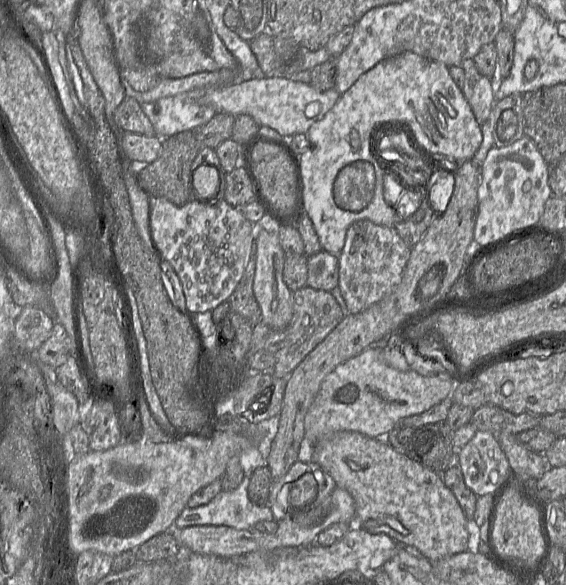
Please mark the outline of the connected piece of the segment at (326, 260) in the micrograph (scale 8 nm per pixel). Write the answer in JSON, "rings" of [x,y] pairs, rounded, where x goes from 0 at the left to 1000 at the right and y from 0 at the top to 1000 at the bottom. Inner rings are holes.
{"rings":[[[567,427],[555,436],[542,438],[542,458],[542,489],[581,499],[597,489],[597,438]]]}

